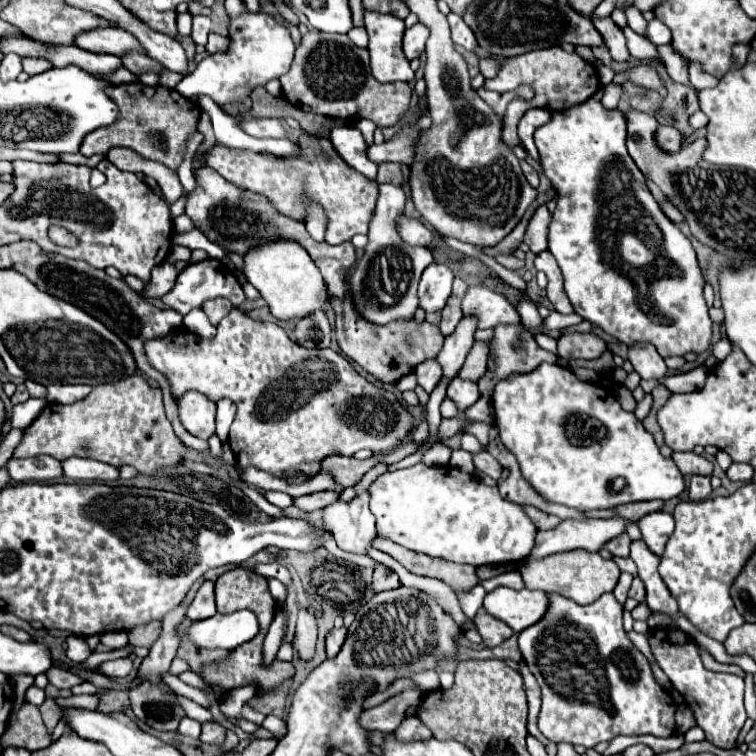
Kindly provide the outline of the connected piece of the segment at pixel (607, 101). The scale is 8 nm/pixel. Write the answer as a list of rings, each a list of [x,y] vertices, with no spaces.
[[[615,82],[607,84],[607,86],[605,86],[605,92],[603,92],[603,98],[601,98],[603,106],[615,108],[617,102],[619,102],[619,98],[621,98],[621,94],[623,94],[623,86],[621,86],[621,84],[615,84]]]

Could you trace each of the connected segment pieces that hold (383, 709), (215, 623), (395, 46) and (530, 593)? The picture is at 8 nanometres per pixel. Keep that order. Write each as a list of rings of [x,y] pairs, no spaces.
[[[403,690],[387,702],[365,710],[361,714],[361,726],[389,734],[401,724],[403,710],[407,710],[409,706],[419,706],[419,700],[423,700],[423,694],[419,690]]]
[[[239,610],[233,614],[215,614],[211,618],[191,622],[191,626],[187,628],[189,640],[197,648],[207,650],[231,650],[243,642],[249,642],[257,632],[257,618],[249,610]]]
[[[365,12],[365,28],[369,32],[369,52],[371,52],[371,72],[375,80],[389,82],[411,82],[415,72],[409,60],[403,56],[403,32],[405,22],[391,14]]]
[[[499,586],[493,592],[489,592],[483,600],[483,608],[505,622],[515,632],[525,630],[531,626],[531,622],[537,622],[543,618],[543,610],[547,608],[545,592],[539,590],[513,590],[507,586]]]

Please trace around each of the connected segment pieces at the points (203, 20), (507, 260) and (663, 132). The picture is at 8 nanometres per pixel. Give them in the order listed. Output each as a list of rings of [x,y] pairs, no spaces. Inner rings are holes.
[[[193,16],[193,32],[191,38],[195,40],[197,46],[205,46],[207,44],[207,34],[209,34],[209,16]]]
[[[499,254],[499,256],[495,256],[495,260],[497,260],[499,264],[503,264],[505,268],[509,268],[509,270],[517,270],[517,268],[525,266],[523,260],[519,260],[519,258],[511,256],[511,254]]]
[[[659,125],[655,136],[665,152],[677,152],[682,146],[682,134],[673,126]]]

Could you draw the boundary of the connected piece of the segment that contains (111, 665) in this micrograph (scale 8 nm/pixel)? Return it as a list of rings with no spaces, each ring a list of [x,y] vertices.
[[[125,656],[125,658],[117,658],[117,660],[109,660],[109,662],[103,662],[101,666],[101,674],[105,676],[127,676],[131,672],[131,658]]]

